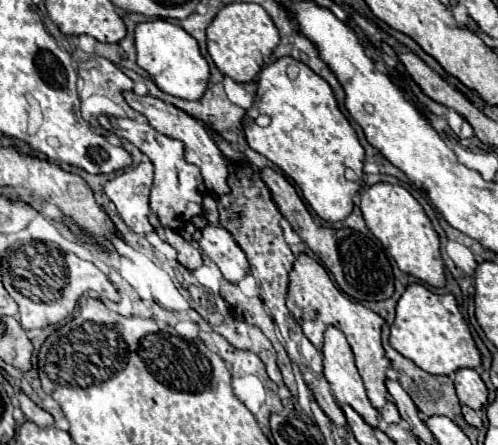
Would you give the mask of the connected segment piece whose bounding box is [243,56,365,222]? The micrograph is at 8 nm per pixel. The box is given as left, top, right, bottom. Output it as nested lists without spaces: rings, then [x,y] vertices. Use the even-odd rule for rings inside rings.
[[[289,56],[263,66],[253,108],[247,110],[245,116],[249,118],[243,120],[249,146],[279,166],[283,174],[301,188],[303,198],[319,218],[337,222],[353,212],[353,198],[361,186],[357,182],[349,182],[345,178],[345,170],[353,168],[361,174],[365,152],[357,140],[357,132],[339,110],[331,86],[319,74]],[[259,114],[271,116],[271,124],[267,128],[255,124]]]

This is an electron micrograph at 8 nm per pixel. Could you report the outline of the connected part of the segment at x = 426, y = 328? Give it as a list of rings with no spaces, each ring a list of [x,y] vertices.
[[[409,284],[397,302],[397,318],[391,326],[391,346],[429,374],[451,374],[459,368],[479,368],[481,354],[473,342],[453,294],[433,294],[421,284]]]

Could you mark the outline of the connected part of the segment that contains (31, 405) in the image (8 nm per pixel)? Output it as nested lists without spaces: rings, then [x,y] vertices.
[[[19,392],[17,398],[19,398],[19,406],[21,406],[23,414],[25,414],[31,422],[35,422],[37,426],[51,426],[51,424],[53,424],[53,416],[51,416],[49,412],[45,412],[43,408],[39,408],[27,394]]]

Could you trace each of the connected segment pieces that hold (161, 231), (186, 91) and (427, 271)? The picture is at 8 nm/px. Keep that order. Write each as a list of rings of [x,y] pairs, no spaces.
[[[151,214],[149,216],[149,222],[153,224],[153,228],[157,230],[157,234],[159,234],[159,238],[163,238],[167,244],[171,244],[175,250],[177,250],[177,260],[185,266],[185,268],[189,268],[189,270],[195,270],[195,268],[199,268],[201,264],[203,264],[203,258],[201,258],[201,250],[193,244],[193,242],[189,242],[189,240],[185,240],[179,232],[175,232],[175,230],[169,230],[169,228],[163,228],[161,224],[159,224],[159,220],[157,220],[157,216],[155,214]]]
[[[147,20],[135,28],[135,46],[137,46],[137,64],[151,74],[153,82],[165,94],[183,100],[203,98],[211,76],[209,62],[201,54],[199,42],[189,32],[167,20]]]
[[[373,184],[361,194],[361,212],[369,230],[379,238],[387,252],[395,258],[401,272],[413,274],[429,286],[445,286],[445,266],[439,252],[439,236],[433,230],[423,206],[403,188],[393,184]]]

